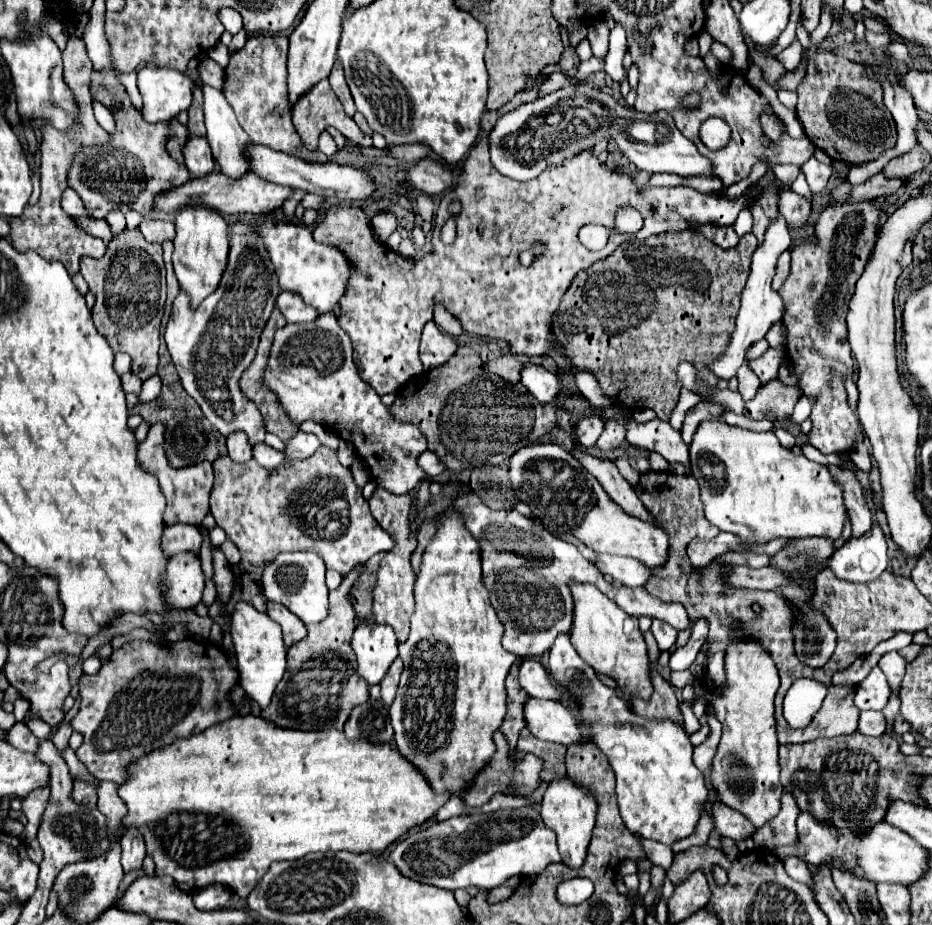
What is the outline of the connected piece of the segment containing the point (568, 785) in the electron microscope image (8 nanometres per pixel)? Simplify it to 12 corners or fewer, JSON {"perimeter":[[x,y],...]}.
{"perimeter":[[570,778],[550,782],[540,816],[562,862],[584,862],[594,796]]}

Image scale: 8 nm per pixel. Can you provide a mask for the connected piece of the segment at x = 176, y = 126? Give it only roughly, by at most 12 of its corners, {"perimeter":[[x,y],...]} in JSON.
{"perimeter":[[172,120],[168,152],[184,160],[182,148],[188,142],[188,128]]}

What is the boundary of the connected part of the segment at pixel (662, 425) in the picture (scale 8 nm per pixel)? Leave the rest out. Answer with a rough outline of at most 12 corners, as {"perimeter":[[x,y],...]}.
{"perimeter":[[630,420],[626,440],[690,474],[688,446],[668,422]]}

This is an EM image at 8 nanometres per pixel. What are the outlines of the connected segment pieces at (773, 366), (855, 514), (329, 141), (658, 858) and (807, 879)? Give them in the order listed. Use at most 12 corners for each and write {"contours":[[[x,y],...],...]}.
{"contours":[[[768,350],[750,368],[764,384],[776,378],[782,352]],[[838,466],[828,470],[844,490],[852,536],[872,528],[872,514],[856,474]],[[324,130],[318,150],[326,156],[336,154],[334,138]],[[638,838],[652,864],[670,868],[674,852],[658,842]],[[795,856],[783,859],[787,874],[813,887],[807,864]]]}

